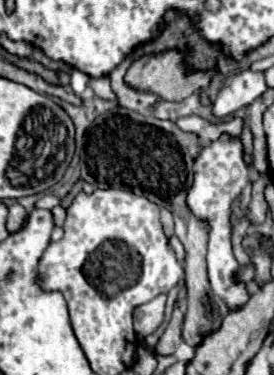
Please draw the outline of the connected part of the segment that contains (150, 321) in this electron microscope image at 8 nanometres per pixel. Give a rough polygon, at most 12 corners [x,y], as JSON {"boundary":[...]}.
{"boundary":[[160,294],[134,311],[138,339],[162,325],[167,295]]}

